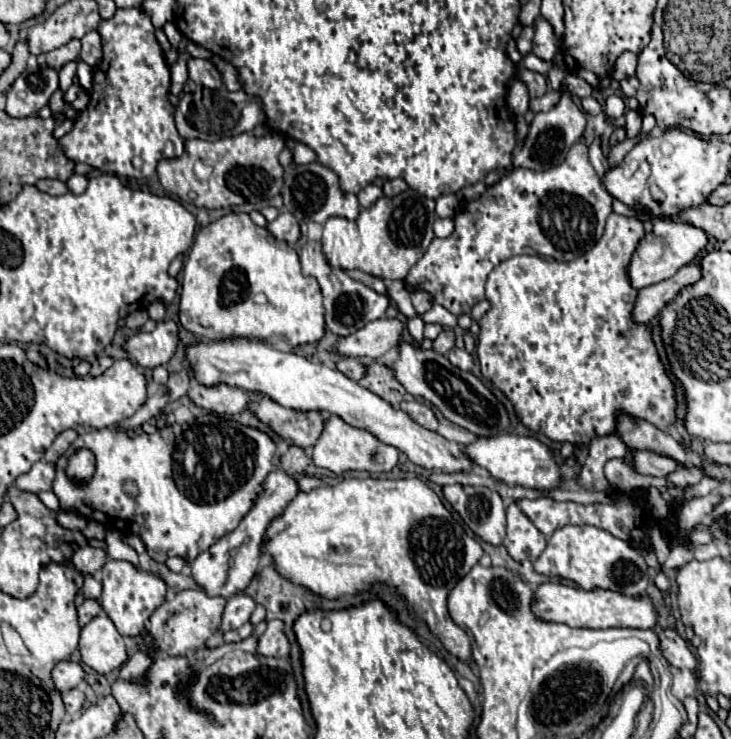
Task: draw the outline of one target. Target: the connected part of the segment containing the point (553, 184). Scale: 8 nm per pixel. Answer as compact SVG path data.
M575 142L575 144L571 146L571 150L567 152L565 160L563 160L559 166L553 166L553 168L547 168L547 170L541 170L541 172L529 170L529 168L515 168L511 174L503 176L497 184L489 186L489 188L485 190L483 196L479 196L479 198L473 200L473 202L463 204L463 206L459 208L459 212L455 214L455 218L453 218L453 220L455 220L455 232L453 232L449 238L433 238L433 242L431 242L431 246L427 248L425 256L411 268L411 272L407 274L405 282L407 282L413 290L425 290L425 292L429 292L429 294L433 296L433 302L445 306L445 308L447 308L449 312L453 312L455 316L465 314L465 312L469 312L479 300L485 298L485 282L487 282L487 276L489 276L491 270L493 270L495 266L499 266L503 260L507 260L507 258L511 258L511 256L517 256L517 254L537 254L537 256L553 258L553 260L559 260L559 262L575 260L575 258L579 258L581 254L585 254L587 250L591 250L591 248L599 242L599 238L603 236L603 230L605 230L605 222L607 222L607 218L611 216L611 212L613 212L613 196L603 188L603 184L601 184L597 172L593 170L593 166L591 166L591 162L589 162L587 146L585 146L583 142Z

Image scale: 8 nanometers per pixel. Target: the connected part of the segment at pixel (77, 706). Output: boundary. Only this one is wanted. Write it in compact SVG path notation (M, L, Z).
M73 688L63 694L63 704L71 716L77 716L85 704L85 694L81 692L81 688Z

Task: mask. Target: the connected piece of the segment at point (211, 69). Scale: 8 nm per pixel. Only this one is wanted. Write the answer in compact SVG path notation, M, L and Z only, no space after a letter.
M189 60L189 78L193 82L201 82L205 88L219 90L223 88L223 78L221 72L209 62L209 60Z

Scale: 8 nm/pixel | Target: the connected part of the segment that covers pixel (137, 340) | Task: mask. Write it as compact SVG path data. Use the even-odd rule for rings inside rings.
M159 322L153 332L135 332L123 344L129 358L141 368L167 364L177 350L177 324Z

